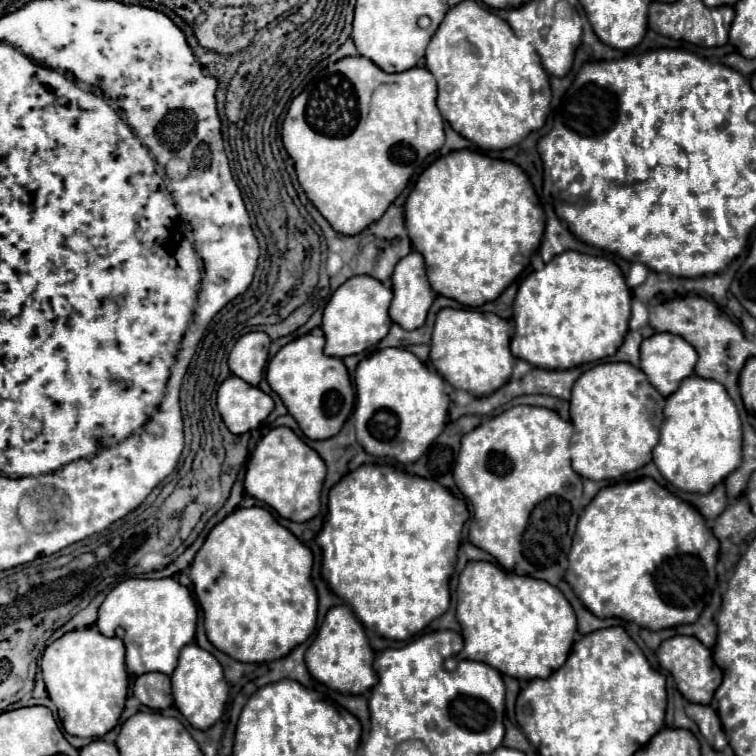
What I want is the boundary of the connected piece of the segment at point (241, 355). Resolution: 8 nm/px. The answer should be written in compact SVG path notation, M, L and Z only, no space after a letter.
M251 331L243 335L229 355L231 373L247 381L249 385L259 385L267 367L269 345L271 337L263 331Z

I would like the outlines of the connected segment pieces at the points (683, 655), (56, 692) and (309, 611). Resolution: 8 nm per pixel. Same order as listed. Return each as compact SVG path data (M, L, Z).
M675 635L671 639L665 639L657 649L657 659L659 659L659 665L673 675L677 689L683 693L687 701L703 703L703 705L711 703L715 689L721 683L721 671L713 661L713 653L697 637Z
M95 627L69 631L45 649L41 669L47 693L57 705L61 725L69 735L103 737L117 725L129 685L123 639L103 637Z
M249 507L249 509L235 509L231 515L227 515L221 523L217 523L211 533L207 535L203 547L197 551L193 563L191 563L191 581L193 581L193 591L195 597L205 613L205 629L207 629L207 637L209 641L221 649L223 653L227 653L229 657L241 661L241 663L263 663L263 661L273 661L273 659L281 659L285 657L293 647L301 645L303 641L309 639L309 635L315 631L317 627L317 591L311 579L311 572L313 567L313 555L309 551L309 547L305 547L289 529L285 529L283 525L279 525L273 515L263 509L263 507Z

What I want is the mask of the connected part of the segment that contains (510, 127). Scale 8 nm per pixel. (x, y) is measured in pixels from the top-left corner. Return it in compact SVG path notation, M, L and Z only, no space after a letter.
M461 1L451 7L431 37L425 52L425 66L439 85L437 107L449 125L482 151L501 151L517 145L531 131L543 127L551 103L549 75L541 65L533 45L521 43L501 17L493 15L475 1Z

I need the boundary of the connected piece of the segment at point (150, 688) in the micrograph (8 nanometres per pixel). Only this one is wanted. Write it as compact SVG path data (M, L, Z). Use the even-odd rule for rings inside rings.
M143 673L135 679L133 695L149 709L165 709L173 705L171 681L163 673Z

